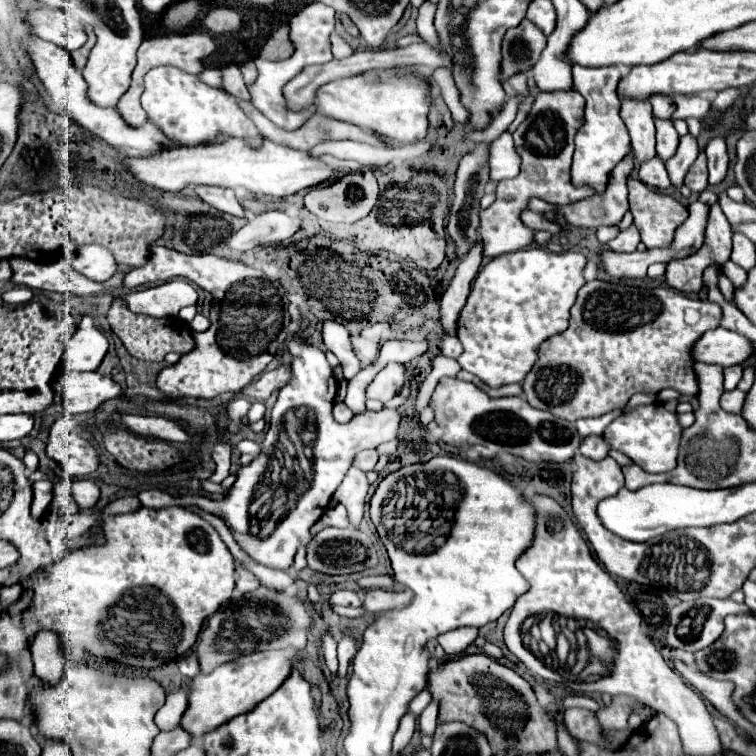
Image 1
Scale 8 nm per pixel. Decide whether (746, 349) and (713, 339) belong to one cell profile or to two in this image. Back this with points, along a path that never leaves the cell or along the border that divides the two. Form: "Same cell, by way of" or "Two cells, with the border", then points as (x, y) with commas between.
Same cell, by way of (730, 337)

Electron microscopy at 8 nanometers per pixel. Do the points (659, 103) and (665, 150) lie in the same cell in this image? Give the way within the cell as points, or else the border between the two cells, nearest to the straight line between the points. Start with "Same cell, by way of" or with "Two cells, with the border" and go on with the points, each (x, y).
Two cells, with the border (653, 117), (661, 119), (671, 119)

